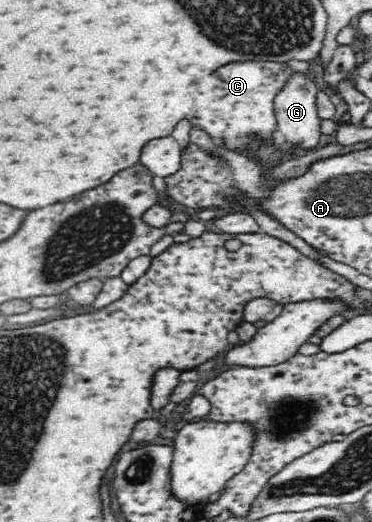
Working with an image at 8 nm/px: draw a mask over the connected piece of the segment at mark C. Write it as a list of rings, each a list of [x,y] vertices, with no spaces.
[[[275,61],[227,63],[197,83],[195,107],[189,111],[186,119],[194,127],[204,129],[229,150],[247,148],[251,135],[260,135],[261,140],[269,140],[277,129],[274,98],[288,81],[291,71],[289,64]]]

